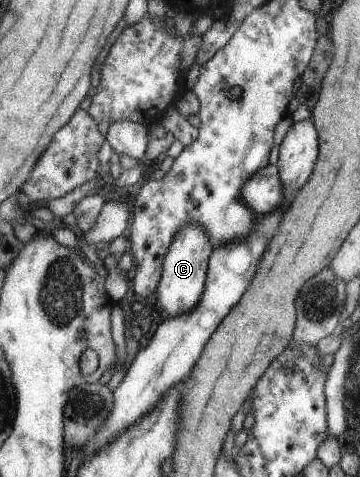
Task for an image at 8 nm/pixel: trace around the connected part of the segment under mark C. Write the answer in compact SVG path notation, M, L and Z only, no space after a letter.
M188 223L182 226L180 232L176 232L163 256L162 278L155 288L157 296L154 308L162 319L182 315L198 304L206 284L207 263L212 251L211 241L201 224Z

